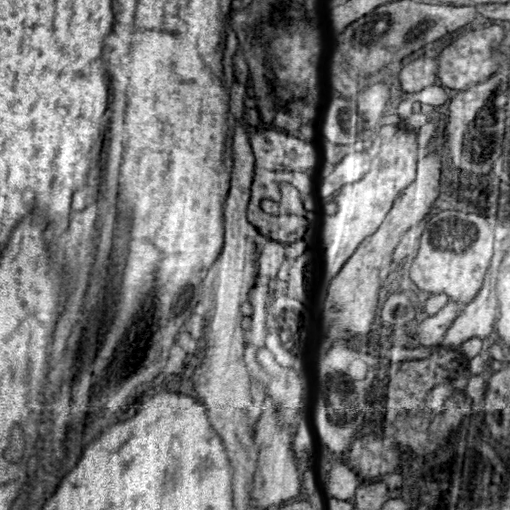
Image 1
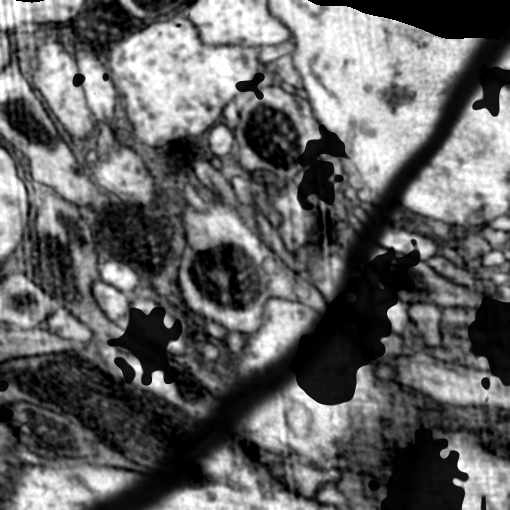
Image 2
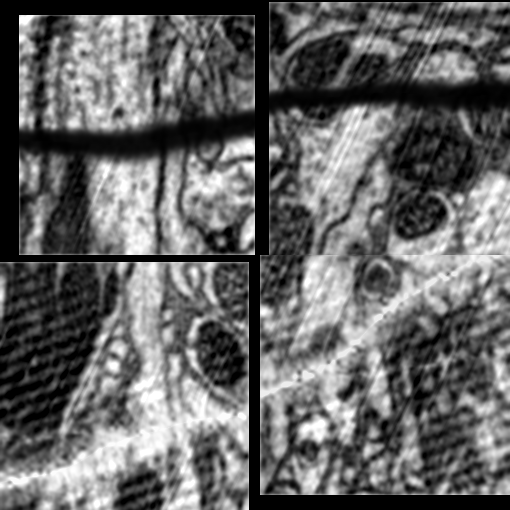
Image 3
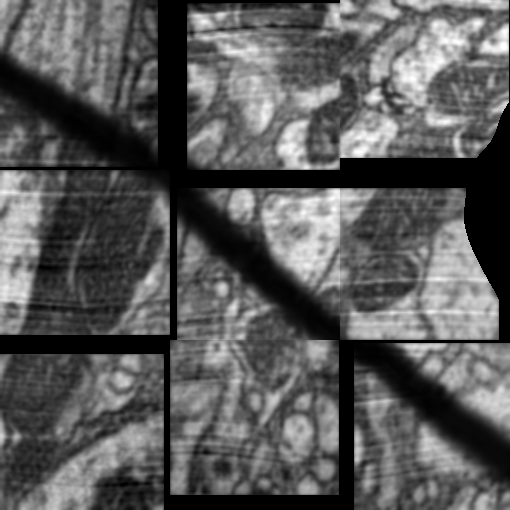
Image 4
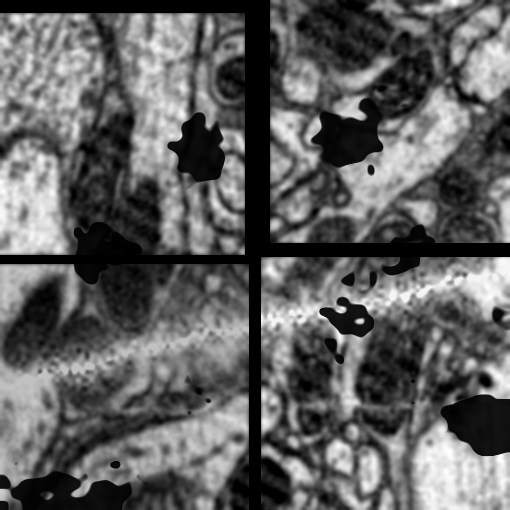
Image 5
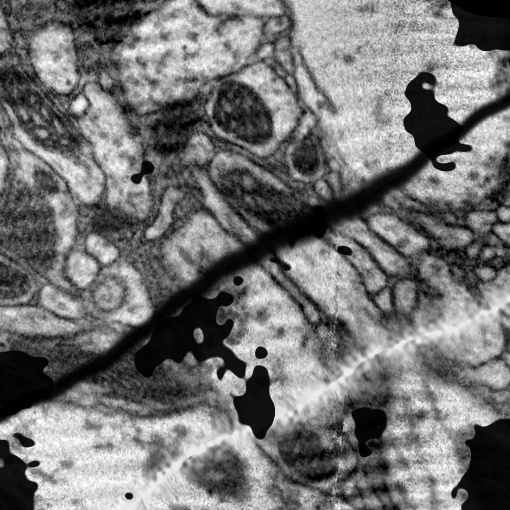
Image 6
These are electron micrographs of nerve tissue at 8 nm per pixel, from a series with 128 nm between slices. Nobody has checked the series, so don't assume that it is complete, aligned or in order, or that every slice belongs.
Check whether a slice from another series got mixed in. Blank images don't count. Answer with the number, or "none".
none

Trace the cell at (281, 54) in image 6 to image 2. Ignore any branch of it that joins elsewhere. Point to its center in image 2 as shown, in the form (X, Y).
(285, 69)

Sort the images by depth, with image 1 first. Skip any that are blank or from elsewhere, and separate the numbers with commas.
1, 3, 4, 5, 6, 2

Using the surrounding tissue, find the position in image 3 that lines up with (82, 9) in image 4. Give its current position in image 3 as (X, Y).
(112, 25)

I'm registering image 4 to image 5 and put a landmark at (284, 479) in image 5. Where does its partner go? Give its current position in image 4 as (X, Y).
(243, 457)

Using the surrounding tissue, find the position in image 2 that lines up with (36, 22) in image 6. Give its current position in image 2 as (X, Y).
(43, 57)

